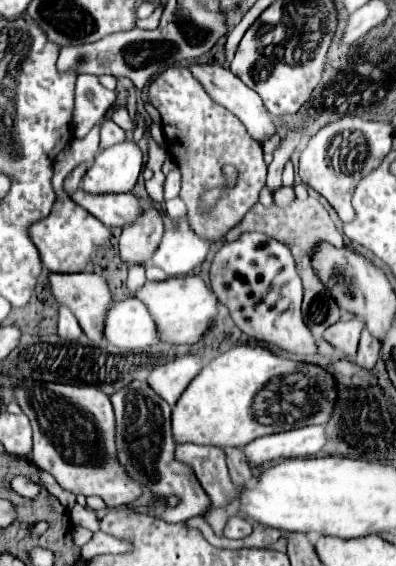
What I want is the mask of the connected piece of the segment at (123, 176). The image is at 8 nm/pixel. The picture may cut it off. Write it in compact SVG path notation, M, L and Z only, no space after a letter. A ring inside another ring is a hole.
M124 140L102 150L88 168L82 188L90 194L130 192L144 166L144 156L134 140Z

